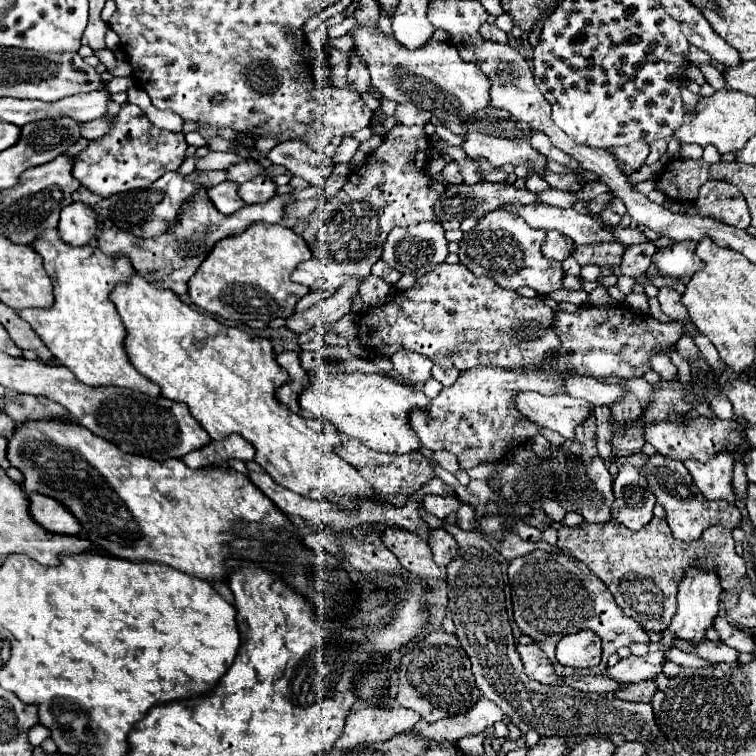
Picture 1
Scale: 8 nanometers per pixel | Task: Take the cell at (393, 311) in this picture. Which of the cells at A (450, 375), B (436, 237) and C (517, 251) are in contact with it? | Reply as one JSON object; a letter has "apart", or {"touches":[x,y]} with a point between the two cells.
{"A":{"touches":[447,367]},"B":{"touches":[432,269]},"C":{"touches":[488,276]}}

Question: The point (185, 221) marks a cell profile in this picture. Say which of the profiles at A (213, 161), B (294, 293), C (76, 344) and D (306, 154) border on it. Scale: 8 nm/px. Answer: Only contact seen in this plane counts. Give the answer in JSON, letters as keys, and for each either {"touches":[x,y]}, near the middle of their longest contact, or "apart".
{"A":"apart","B":{"touches":[221,239]},"C":{"touches":[120,254]},"D":{"touches":[316,185]}}

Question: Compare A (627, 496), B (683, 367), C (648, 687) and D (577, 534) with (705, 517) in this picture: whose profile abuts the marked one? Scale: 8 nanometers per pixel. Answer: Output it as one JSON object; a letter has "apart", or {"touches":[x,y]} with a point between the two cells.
{"A":{"touches":[650,489]},"B":"apart","C":"apart","D":{"touches":[698,537]}}

